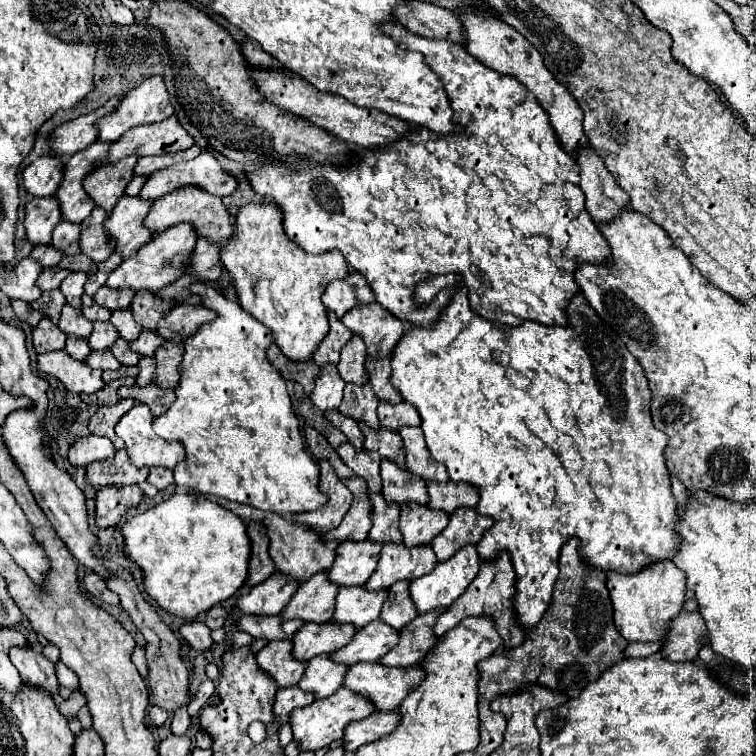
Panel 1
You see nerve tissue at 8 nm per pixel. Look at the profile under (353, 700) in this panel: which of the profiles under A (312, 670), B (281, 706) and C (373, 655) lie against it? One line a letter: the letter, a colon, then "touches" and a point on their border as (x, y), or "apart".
A: touches (328, 695)
B: touches (297, 707)
C: apart

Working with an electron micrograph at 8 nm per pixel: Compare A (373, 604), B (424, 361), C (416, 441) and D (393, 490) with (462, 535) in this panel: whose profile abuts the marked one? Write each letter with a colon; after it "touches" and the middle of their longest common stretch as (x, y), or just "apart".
A: apart
B: touches (488, 528)
C: apart
D: apart

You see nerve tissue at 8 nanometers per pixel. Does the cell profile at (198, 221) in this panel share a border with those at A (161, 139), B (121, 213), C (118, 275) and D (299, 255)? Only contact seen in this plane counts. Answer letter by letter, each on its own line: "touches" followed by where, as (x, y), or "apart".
A: apart
B: touches (143, 223)
C: touches (178, 224)
D: touches (231, 236)

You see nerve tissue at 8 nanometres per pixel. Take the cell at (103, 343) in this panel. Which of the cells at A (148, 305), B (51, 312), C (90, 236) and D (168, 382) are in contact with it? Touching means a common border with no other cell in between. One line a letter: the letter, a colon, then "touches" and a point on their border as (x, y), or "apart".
A: apart
B: apart
C: apart
D: apart

